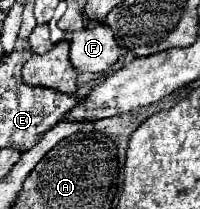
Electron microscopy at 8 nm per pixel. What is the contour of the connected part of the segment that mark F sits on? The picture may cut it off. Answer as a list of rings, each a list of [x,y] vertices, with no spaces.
[[[90,26],[72,34],[70,62],[80,72],[104,72],[120,58],[108,26]]]

